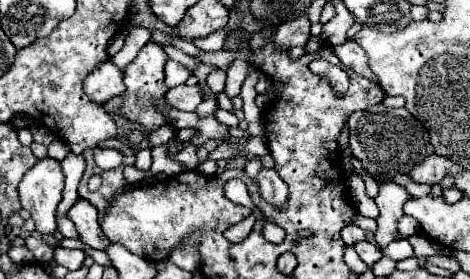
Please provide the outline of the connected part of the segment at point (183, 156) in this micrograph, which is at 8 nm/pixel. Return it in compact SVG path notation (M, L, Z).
M184 142L184 148L176 154L168 157L180 162L184 167L189 167L189 170L195 170L199 165L197 157L197 149L190 142Z

